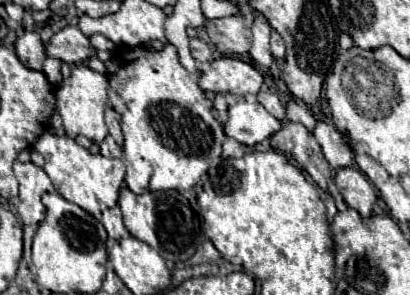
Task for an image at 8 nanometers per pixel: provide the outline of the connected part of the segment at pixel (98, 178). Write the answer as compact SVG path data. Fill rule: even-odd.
M44 132L38 142L34 144L34 150L38 150L44 156L44 170L50 176L56 190L68 200L90 212L92 216L100 218L102 208L112 208L118 202L118 192L125 185L124 162L118 158L106 158L102 154L90 154L82 146L78 146L70 136L60 134L48 134Z

